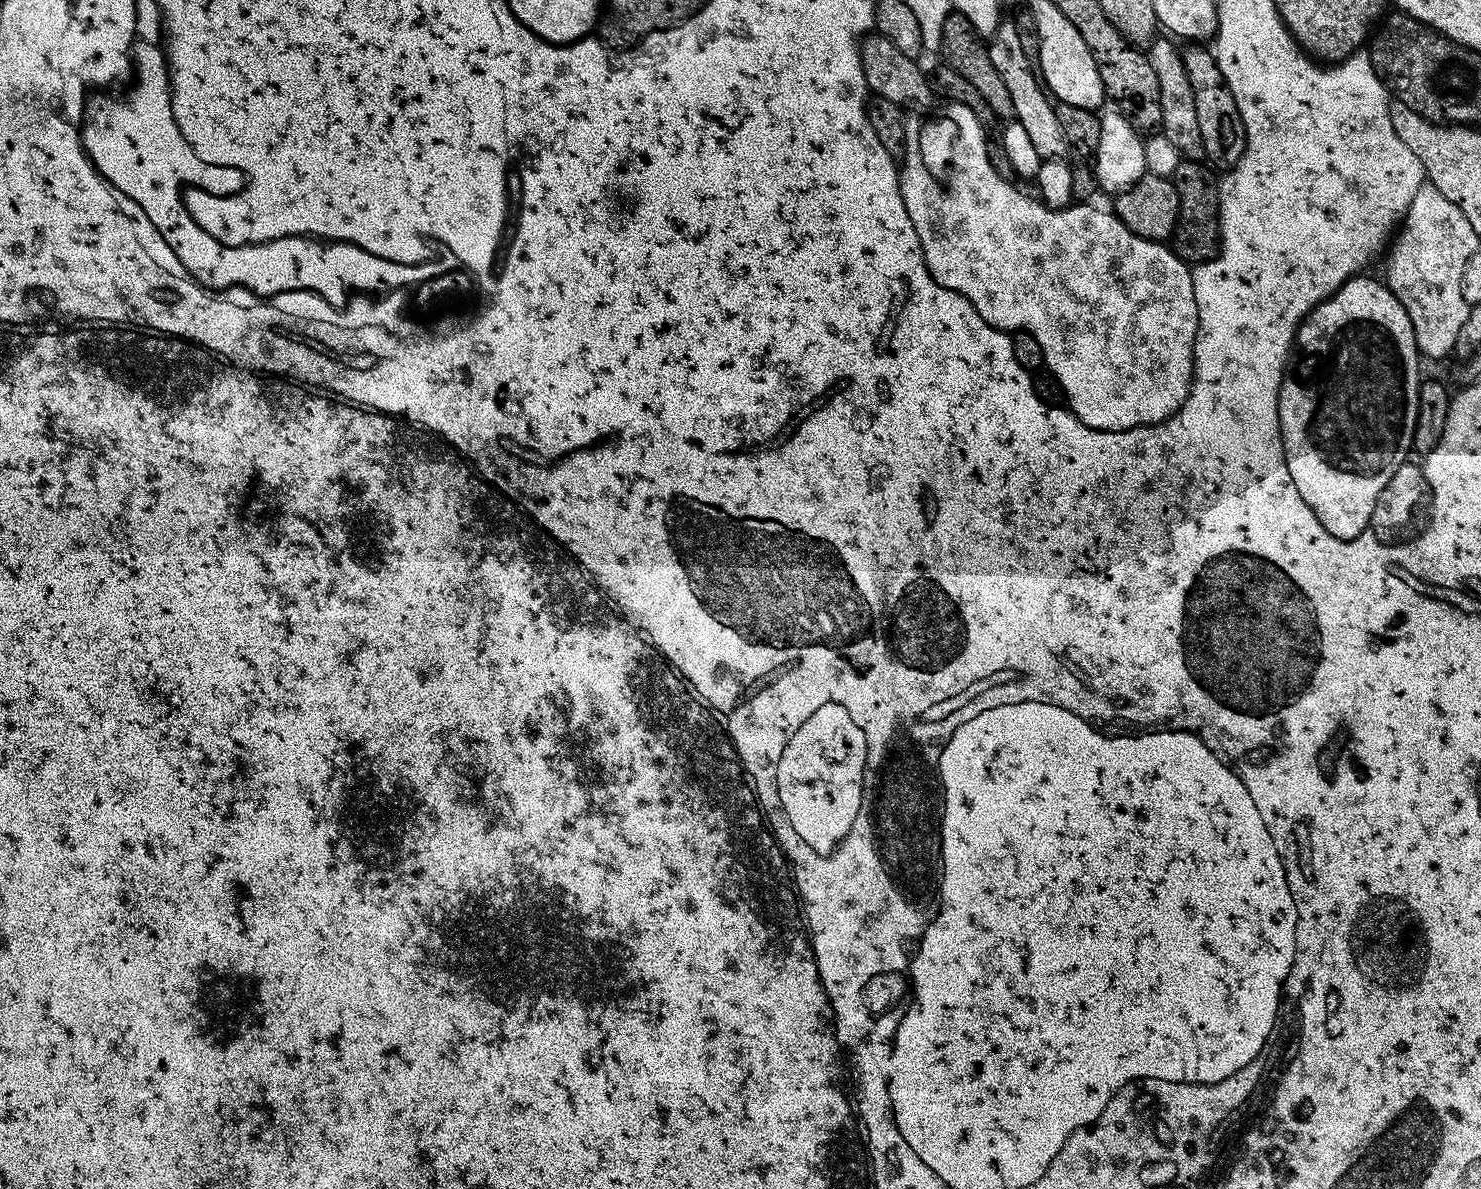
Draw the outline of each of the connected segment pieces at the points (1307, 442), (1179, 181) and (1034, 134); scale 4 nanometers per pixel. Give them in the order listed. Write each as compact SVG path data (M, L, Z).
M1357 274L1351 280L1345 282L1333 296L1328 296L1316 305L1300 322L1296 330L1296 339L1292 345L1288 357L1288 367L1284 374L1284 381L1278 394L1278 422L1280 423L1280 437L1284 443L1284 457L1286 466L1290 470L1290 478L1294 478L1294 486L1298 486L1298 494L1302 494L1302 502L1314 510L1318 522L1326 526L1334 538L1352 540L1355 536L1361 536L1369 531L1372 515L1374 514L1374 502L1378 502L1378 494L1390 482L1394 470L1402 466L1409 459L1412 452L1412 439L1414 438L1414 418L1418 414L1418 390L1422 373L1420 373L1422 357L1416 349L1414 338L1414 326L1410 326L1410 314L1398 302L1398 298L1388 289L1387 283L1371 280L1368 274Z
M1181 159L1171 174L1171 182L1178 190L1180 218L1170 240L1170 247L1185 264L1195 266L1212 260L1220 251L1220 189L1217 177L1207 163Z
M999 23L987 45L990 62L994 62L994 70L1002 74L1002 82L1006 85L1006 90L1010 90L1010 102L1014 102L1012 116L1015 123L1024 127L1032 145L1037 148L1041 161L1067 157L1070 149L1066 142L1066 134L1062 134L1062 125L1058 123L1058 114L1054 114L1054 103L1041 77L1034 71L1033 61L1026 54L1026 50L1022 50L1022 38L1015 23Z

